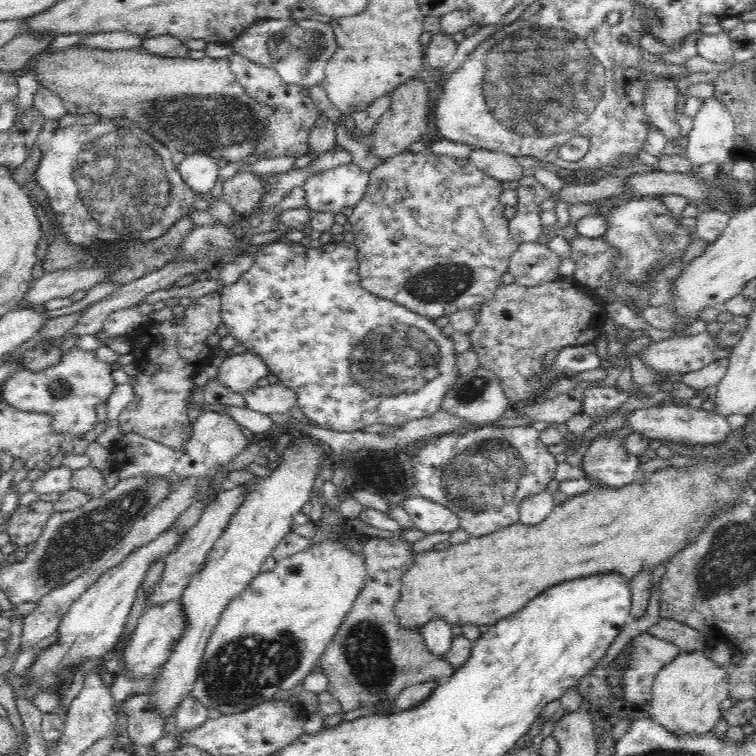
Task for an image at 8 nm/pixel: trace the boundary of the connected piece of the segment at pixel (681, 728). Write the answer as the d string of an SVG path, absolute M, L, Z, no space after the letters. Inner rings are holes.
M705 649L682 651L668 662L653 683L650 719L678 735L699 735L711 731L723 718L720 704L729 696L729 675L724 666L712 661Z

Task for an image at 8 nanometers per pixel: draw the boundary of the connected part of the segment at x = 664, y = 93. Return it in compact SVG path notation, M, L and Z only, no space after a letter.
M659 78L647 87L644 100L644 111L650 127L662 132L668 141L680 136L680 126L676 121L679 108L679 91L675 80Z

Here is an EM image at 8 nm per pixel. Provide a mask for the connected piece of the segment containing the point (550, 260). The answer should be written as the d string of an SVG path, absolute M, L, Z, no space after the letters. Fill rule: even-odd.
M539 241L523 242L518 244L516 250L512 253L509 260L509 272L513 274L514 282L527 286L535 287L536 285L546 284L548 281L560 277L559 256L549 247L541 244Z

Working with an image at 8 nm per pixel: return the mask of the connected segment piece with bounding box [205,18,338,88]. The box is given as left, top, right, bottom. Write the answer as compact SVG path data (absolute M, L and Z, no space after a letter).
M264 19L257 20L248 27L237 40L226 45L207 43L205 53L208 58L227 59L232 54L240 54L260 67L272 69L285 84L314 87L325 78L328 60L336 54L338 42L330 24L312 19Z

